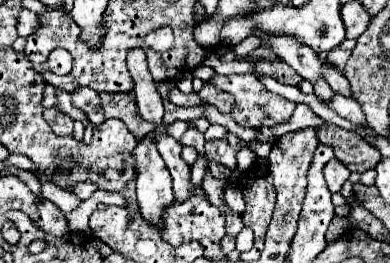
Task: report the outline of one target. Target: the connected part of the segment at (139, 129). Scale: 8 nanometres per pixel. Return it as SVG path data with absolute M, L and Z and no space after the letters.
M100 93L100 99L102 99L104 115L118 117L120 121L124 121L136 137L144 137L146 133L152 133L152 125L138 115L132 93Z

